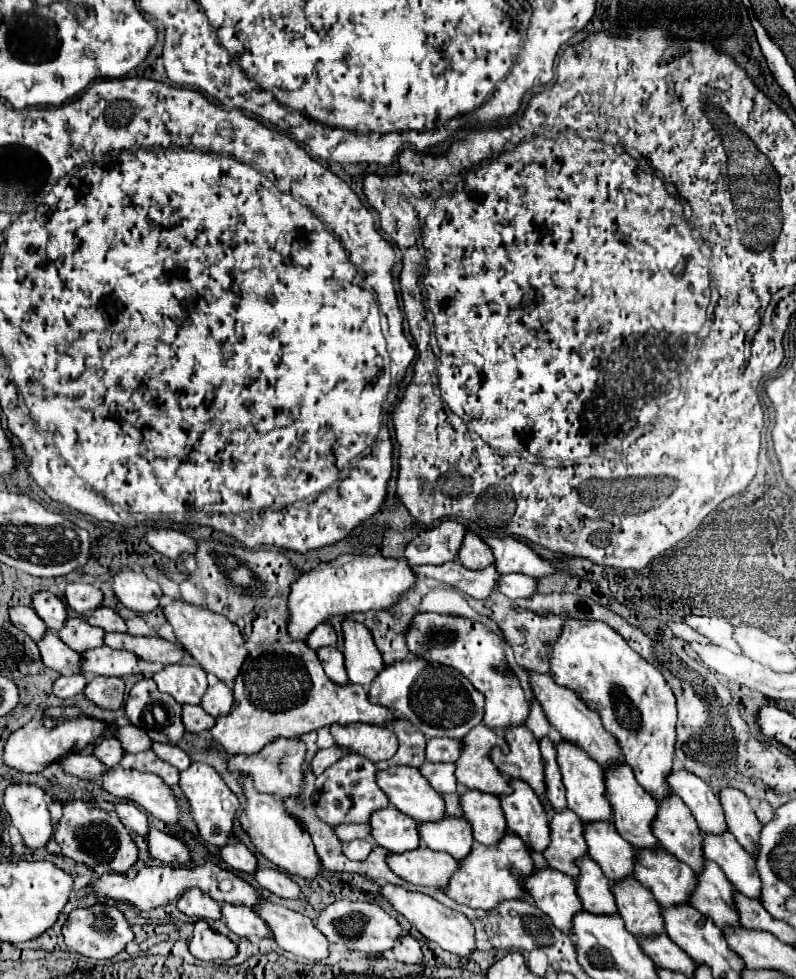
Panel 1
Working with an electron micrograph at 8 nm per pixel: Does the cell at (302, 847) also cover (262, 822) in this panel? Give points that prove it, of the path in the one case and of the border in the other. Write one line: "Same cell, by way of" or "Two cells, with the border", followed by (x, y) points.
Same cell, by way of (293, 849)

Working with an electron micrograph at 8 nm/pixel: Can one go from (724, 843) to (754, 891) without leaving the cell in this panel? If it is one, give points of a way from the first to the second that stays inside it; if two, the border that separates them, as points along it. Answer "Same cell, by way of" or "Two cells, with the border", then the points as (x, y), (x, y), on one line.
Same cell, by way of (737, 865)

